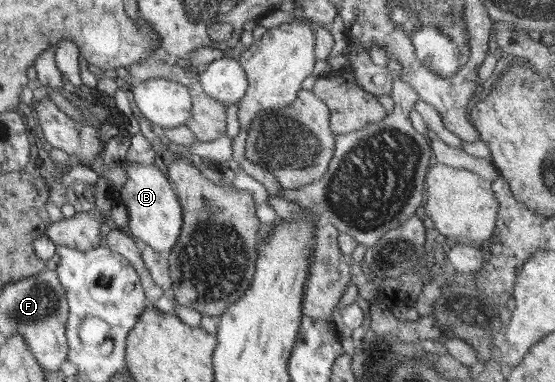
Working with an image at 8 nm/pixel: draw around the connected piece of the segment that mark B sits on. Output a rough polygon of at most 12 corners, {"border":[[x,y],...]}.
{"border":[[126,163],[127,228],[142,246],[172,250],[183,225],[172,182],[156,165]]}

